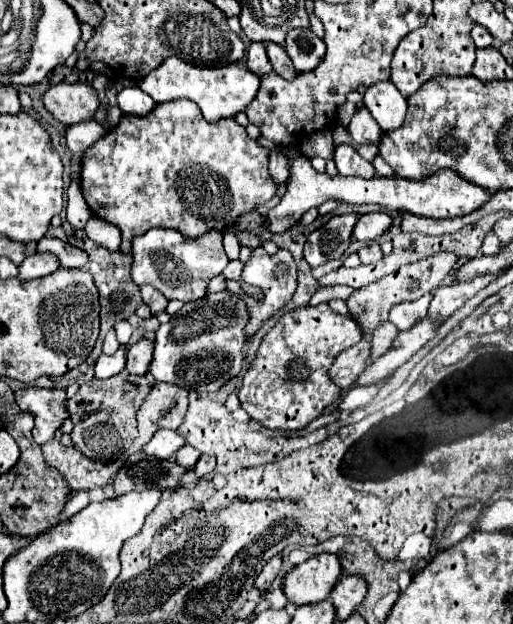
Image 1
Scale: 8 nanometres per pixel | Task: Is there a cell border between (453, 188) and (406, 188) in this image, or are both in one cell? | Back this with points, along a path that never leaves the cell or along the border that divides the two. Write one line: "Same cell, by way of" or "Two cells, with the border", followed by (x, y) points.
Same cell, by way of (430, 189)

